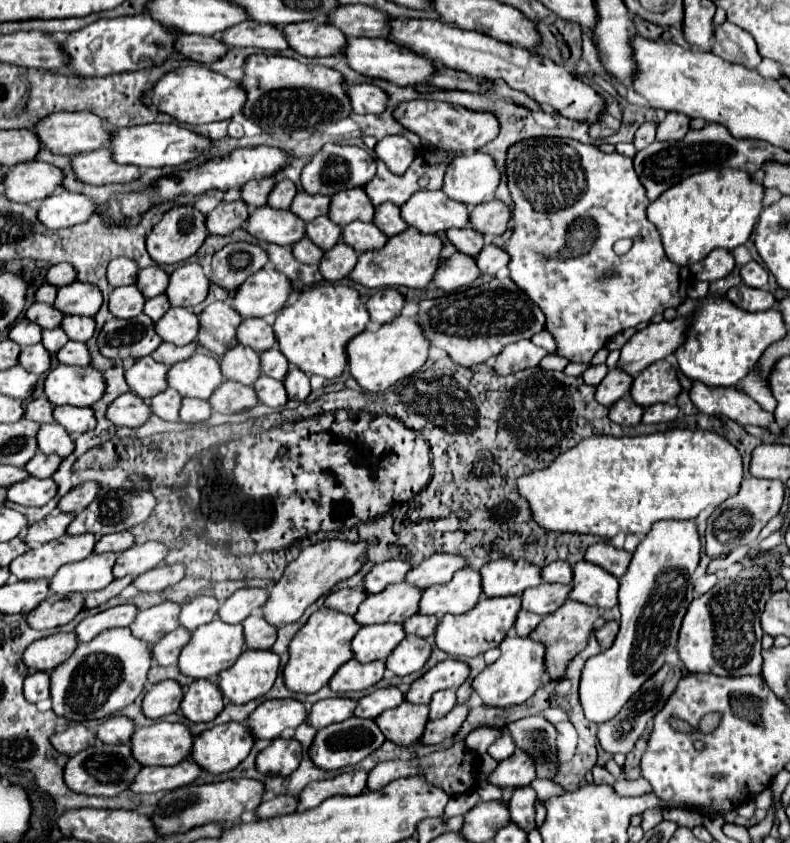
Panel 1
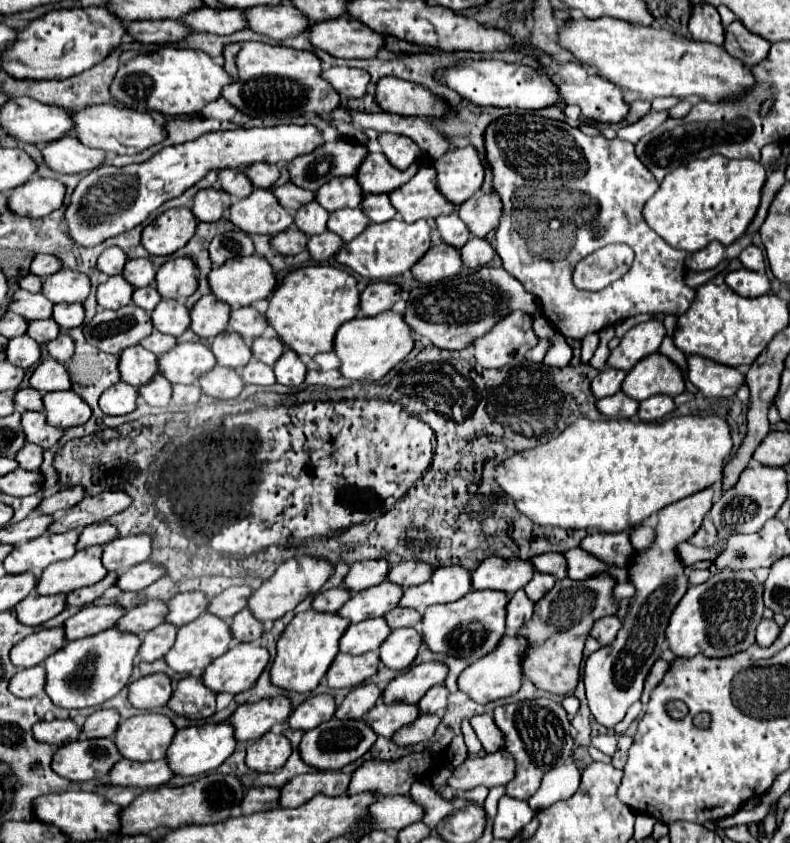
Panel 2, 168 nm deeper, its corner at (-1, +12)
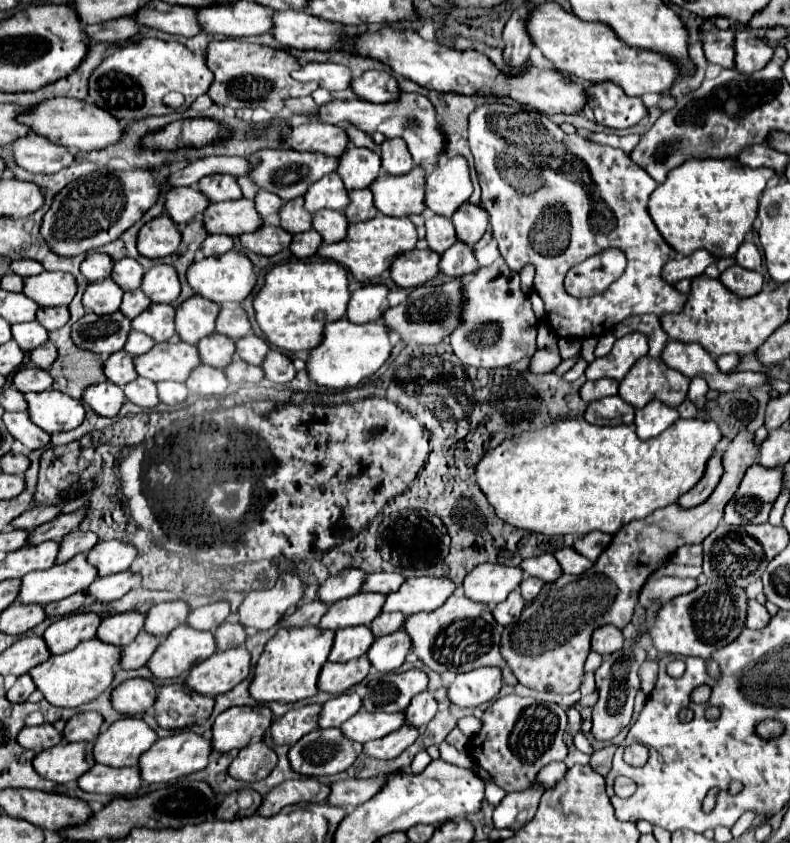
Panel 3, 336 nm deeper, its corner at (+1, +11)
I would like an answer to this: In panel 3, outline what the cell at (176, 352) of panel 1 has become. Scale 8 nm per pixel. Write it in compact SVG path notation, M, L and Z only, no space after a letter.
M132 333L128 337L128 345L124 345L124 351L132 353L132 355L144 355L148 353L152 347L156 345L156 341L152 341L152 337L148 337L146 333Z

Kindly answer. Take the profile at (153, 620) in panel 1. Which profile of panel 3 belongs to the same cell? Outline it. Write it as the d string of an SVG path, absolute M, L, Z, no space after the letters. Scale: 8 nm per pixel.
M120 613L106 617L98 629L98 639L112 645L128 645L144 629L146 615L142 613Z

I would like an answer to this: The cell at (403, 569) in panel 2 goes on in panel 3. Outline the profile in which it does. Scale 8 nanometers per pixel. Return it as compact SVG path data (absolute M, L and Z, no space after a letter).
M372 573L366 577L364 589L362 591L376 591L376 593L394 593L396 589L400 589L400 585L406 581L404 575L400 573Z

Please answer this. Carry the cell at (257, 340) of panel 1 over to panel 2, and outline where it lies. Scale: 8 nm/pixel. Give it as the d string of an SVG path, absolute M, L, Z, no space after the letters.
M242 306L242 308L230 312L228 328L232 332L238 332L246 340L246 344L250 344L254 338L258 338L266 326L268 326L266 318L252 306Z

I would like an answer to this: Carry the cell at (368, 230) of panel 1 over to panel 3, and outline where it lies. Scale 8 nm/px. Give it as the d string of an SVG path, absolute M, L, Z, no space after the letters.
M320 209L314 215L312 221L312 229L316 229L324 243L336 243L336 241L344 241L346 233L348 233L348 219L342 211L332 211L332 209Z

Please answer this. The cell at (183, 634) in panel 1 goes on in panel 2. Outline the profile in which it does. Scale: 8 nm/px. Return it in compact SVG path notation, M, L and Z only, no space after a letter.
M164 622L144 636L138 656L142 658L142 662L154 662L172 648L174 638L176 638L176 628L168 622Z

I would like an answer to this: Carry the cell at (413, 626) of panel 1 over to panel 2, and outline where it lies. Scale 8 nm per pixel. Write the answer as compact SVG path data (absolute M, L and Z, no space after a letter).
M394 608L384 616L386 624L390 624L390 630L402 628L402 626L418 626L422 620L422 614L412 608Z

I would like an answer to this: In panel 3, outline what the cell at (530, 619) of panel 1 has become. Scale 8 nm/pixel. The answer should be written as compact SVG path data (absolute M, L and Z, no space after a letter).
M516 589L516 591L512 591L510 595L508 595L508 599L506 601L502 601L500 605L496 605L494 609L492 609L492 615L496 617L496 621L500 623L500 625L510 625L514 619L518 619L520 617L520 613L522 613L522 609L526 607L526 603L524 603L524 599L520 597L520 591Z

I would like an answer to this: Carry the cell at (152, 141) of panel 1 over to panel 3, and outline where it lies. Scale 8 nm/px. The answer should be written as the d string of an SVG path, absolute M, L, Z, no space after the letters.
M56 97L40 103L36 109L20 117L22 123L30 125L34 133L40 133L48 137L52 143L60 143L72 151L94 151L94 149L106 149L122 139L122 125L120 121L108 113L106 109L80 101L80 99L68 99L68 97Z

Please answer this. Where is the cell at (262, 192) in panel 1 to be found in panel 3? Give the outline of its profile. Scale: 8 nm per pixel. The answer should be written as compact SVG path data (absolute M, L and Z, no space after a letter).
M208 175L198 181L198 189L210 201L230 201L242 197L240 185L232 175Z

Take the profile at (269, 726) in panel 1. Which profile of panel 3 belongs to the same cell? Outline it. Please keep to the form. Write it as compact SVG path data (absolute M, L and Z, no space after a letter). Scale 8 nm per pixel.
M232 707L220 713L212 725L212 749L234 751L246 747L252 739L262 739L270 729L274 715L268 707Z

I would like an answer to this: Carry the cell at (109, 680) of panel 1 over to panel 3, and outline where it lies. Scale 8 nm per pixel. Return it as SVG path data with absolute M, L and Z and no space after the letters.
M88 639L68 653L52 655L48 661L36 665L30 671L30 675L50 705L80 707L94 701L100 693L104 693L112 685L114 667L120 665L120 653L122 653L122 647L118 645L110 645L100 639Z

